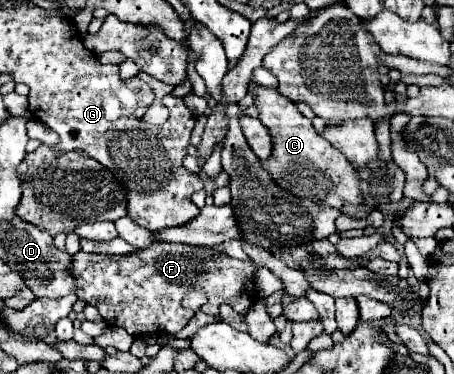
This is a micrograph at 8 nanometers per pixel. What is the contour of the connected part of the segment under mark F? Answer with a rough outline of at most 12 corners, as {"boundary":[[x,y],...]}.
{"boundary":[[204,246],[78,252],[76,296],[132,336],[178,332],[190,288],[246,314],[254,268]]}

